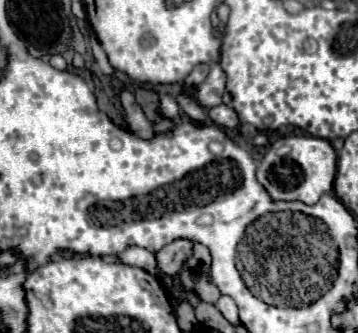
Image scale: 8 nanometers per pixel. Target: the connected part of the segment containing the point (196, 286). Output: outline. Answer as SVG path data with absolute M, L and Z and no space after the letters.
M192 242L192 256L180 270L180 278L188 292L194 292L202 302L218 302L220 290L210 278L210 252L200 242Z

